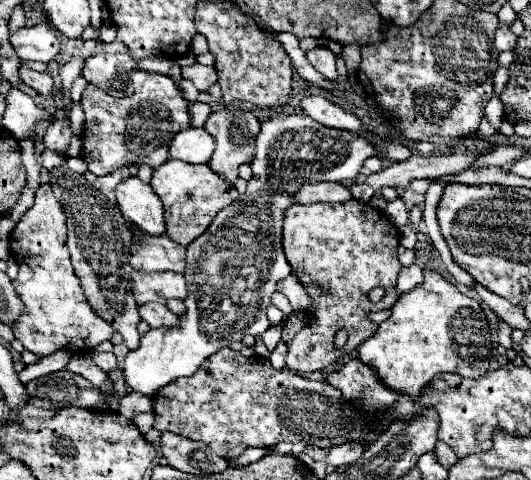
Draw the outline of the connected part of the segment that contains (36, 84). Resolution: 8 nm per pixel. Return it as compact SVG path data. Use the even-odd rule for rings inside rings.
M22 67L20 69L20 79L26 85L30 85L32 89L36 89L44 97L52 97L54 95L54 79L52 79L50 73L38 73L38 71Z

